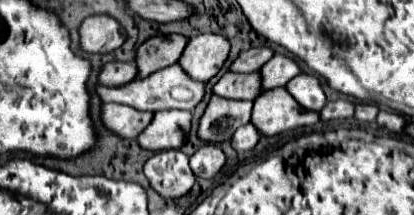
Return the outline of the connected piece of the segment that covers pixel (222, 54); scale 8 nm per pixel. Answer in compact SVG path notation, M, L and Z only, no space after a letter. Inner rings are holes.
M200 34L190 38L188 48L180 58L180 66L200 82L214 78L230 54L230 42L220 34Z

